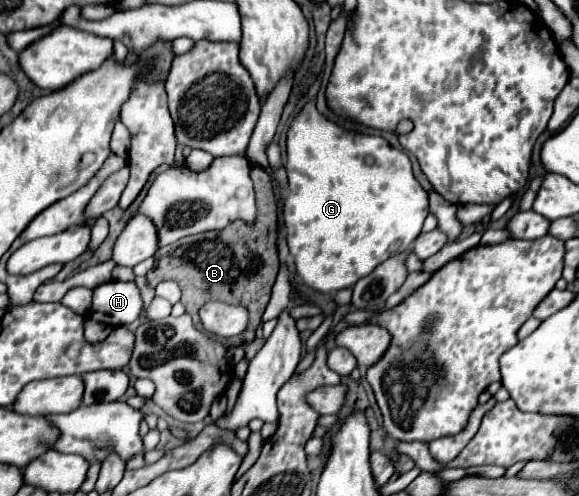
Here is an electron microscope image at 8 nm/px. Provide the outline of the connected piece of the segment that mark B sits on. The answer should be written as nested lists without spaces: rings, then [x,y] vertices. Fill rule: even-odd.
[[[261,166],[251,168],[251,180],[255,184],[257,206],[261,214],[255,226],[245,226],[243,220],[231,222],[221,232],[201,232],[195,236],[181,238],[169,246],[159,248],[161,252],[157,266],[147,274],[147,284],[155,288],[163,280],[173,280],[181,286],[185,308],[195,316],[197,310],[207,300],[221,300],[227,304],[243,304],[251,312],[249,328],[243,336],[223,340],[225,346],[237,346],[243,342],[251,342],[255,338],[255,330],[261,324],[261,316],[269,304],[271,288],[279,272],[279,256],[277,256],[277,202],[269,174]]]

